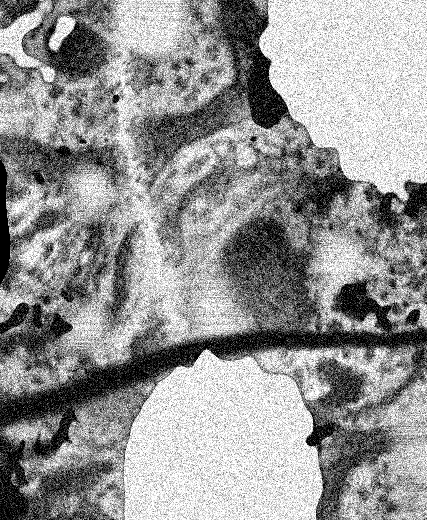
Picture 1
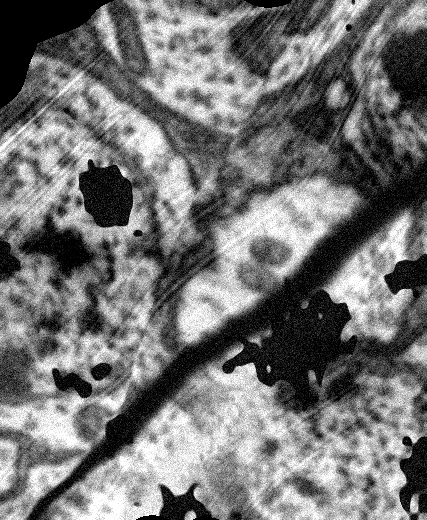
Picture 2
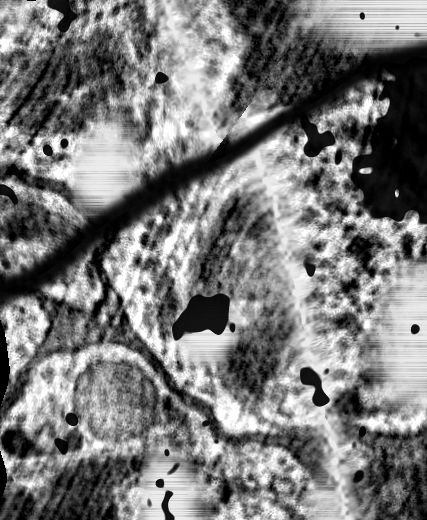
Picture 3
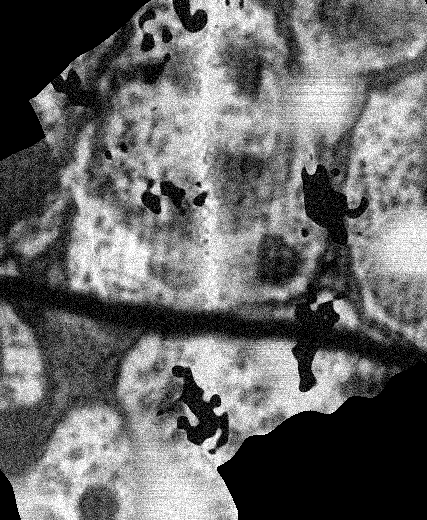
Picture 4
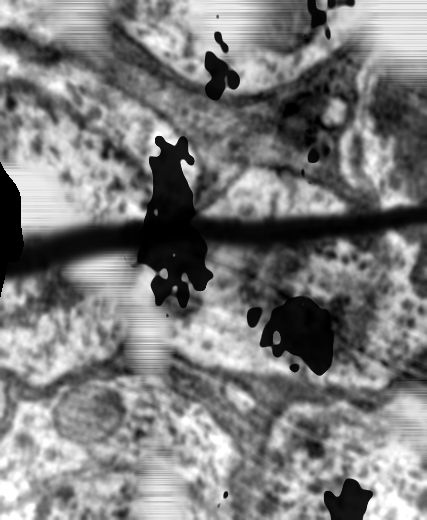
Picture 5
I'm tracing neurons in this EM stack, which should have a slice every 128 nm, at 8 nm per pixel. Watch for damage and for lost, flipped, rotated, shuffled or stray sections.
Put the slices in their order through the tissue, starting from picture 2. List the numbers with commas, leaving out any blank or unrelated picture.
2, 5, 4, 1, 3

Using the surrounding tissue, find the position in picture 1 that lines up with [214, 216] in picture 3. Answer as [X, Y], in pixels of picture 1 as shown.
[205, 245]

